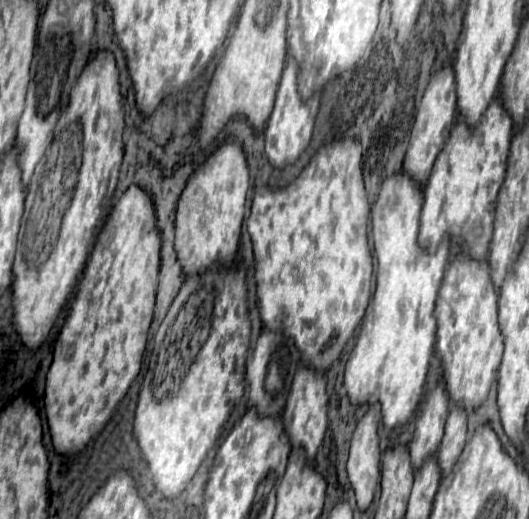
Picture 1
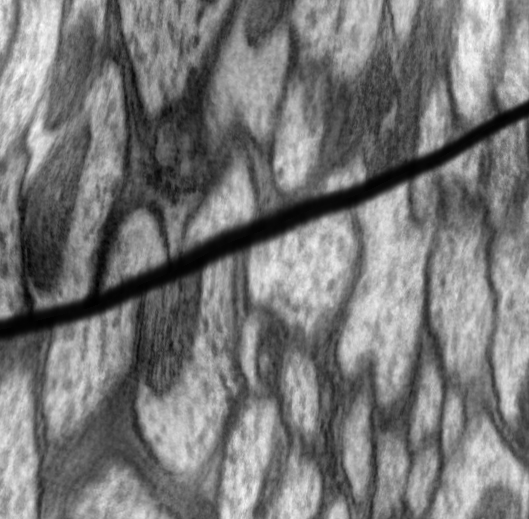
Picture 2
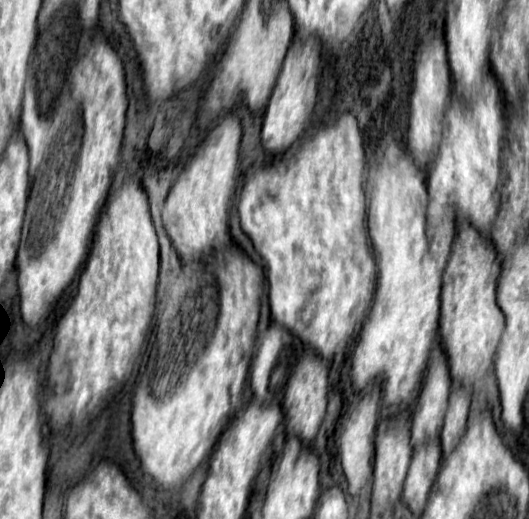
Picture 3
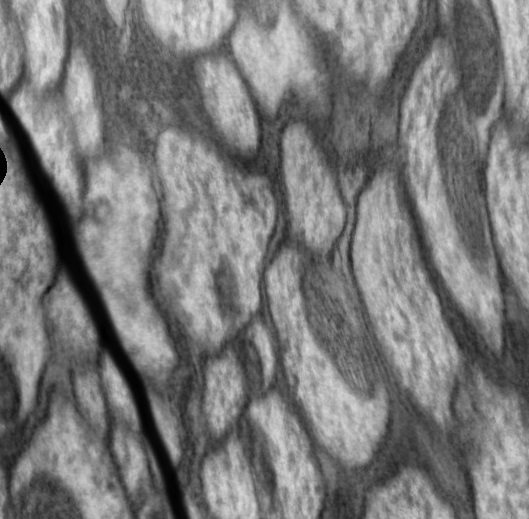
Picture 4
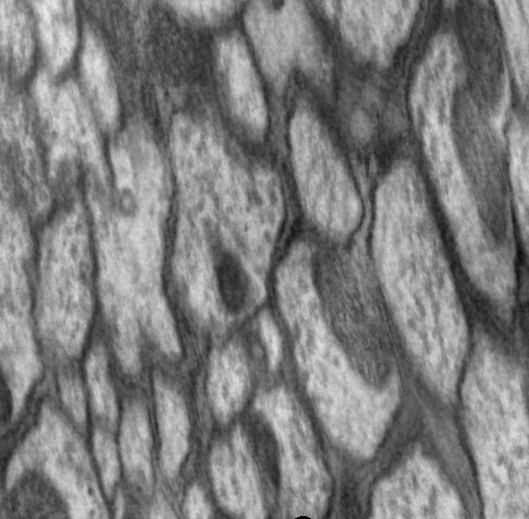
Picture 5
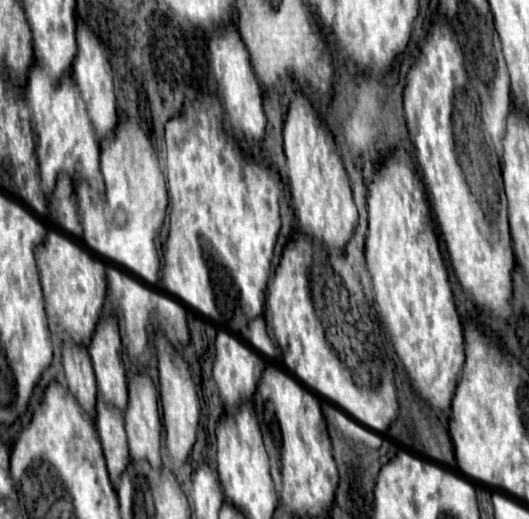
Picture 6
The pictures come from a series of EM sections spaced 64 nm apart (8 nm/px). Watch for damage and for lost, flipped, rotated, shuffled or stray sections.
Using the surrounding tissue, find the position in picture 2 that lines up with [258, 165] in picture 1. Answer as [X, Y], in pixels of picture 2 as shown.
[268, 197]

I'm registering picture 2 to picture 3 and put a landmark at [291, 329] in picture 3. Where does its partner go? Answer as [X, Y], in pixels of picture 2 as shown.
[268, 306]

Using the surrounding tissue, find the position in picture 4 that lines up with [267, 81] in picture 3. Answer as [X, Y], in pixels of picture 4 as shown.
[260, 95]

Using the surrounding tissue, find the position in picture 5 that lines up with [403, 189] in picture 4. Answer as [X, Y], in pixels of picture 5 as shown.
[422, 185]

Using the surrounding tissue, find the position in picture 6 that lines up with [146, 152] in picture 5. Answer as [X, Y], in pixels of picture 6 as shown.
[139, 164]

